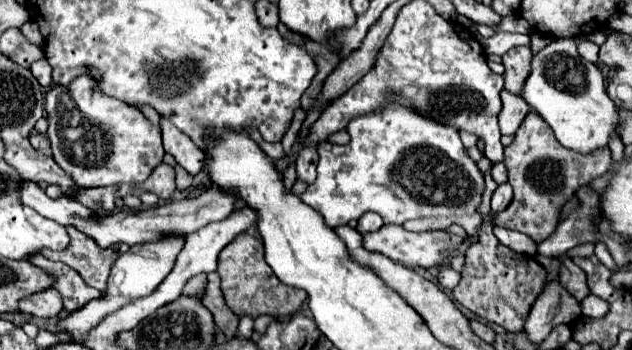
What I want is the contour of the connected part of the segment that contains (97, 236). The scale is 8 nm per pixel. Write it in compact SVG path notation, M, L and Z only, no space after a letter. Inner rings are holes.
M23 183L21 189L21 201L29 207L33 207L39 215L53 219L65 227L75 227L81 233L89 235L101 249L107 249L115 243L127 243L127 245L137 245L137 243L147 243L147 241L157 241L163 235L189 235L207 223L225 219L231 215L235 199L221 193L217 187L211 187L211 191L201 193L195 199L185 199L169 205L159 205L159 207L149 207L149 209L123 209L123 211L111 211L105 215L97 215L89 207L81 205L79 201L59 195L57 199L51 199L45 195L45 191L37 183Z

